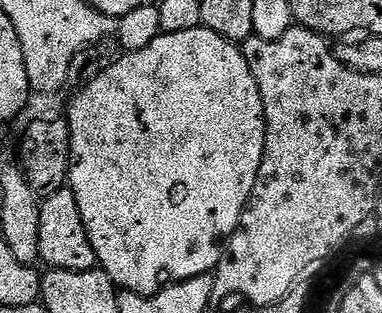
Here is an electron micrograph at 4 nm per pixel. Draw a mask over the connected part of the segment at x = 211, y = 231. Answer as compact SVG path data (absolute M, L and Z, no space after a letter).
M199 25L187 31L160 33L152 45L139 51L125 52L121 57L123 59L116 60L111 67L104 68L70 103L68 118L72 162L68 190L76 197L76 205L80 205L80 217L84 217L84 229L88 233L88 241L92 241L98 267L105 271L115 287L149 297L172 283L211 274L222 260L224 244L242 220L246 203L258 180L258 170L266 152L266 114L260 89L252 77L241 46L207 27Z

